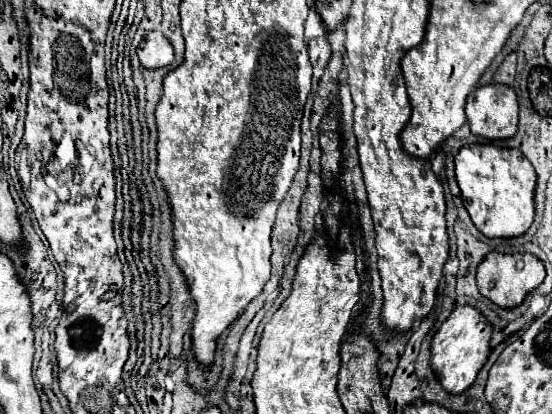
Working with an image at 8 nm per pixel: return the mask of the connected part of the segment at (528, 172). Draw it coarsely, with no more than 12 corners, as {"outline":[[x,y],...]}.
{"outline":[[518,148],[456,154],[462,202],[488,238],[534,220],[536,172]]}

